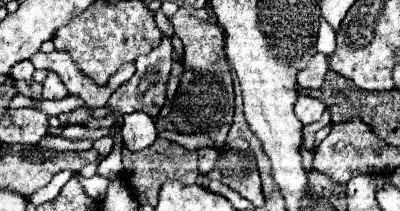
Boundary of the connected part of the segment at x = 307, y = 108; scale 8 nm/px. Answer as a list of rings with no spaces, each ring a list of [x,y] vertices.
[[[299,96],[295,102],[295,116],[301,120],[303,126],[317,122],[325,109],[326,106],[322,102],[317,102],[315,98],[309,98],[309,96]]]

